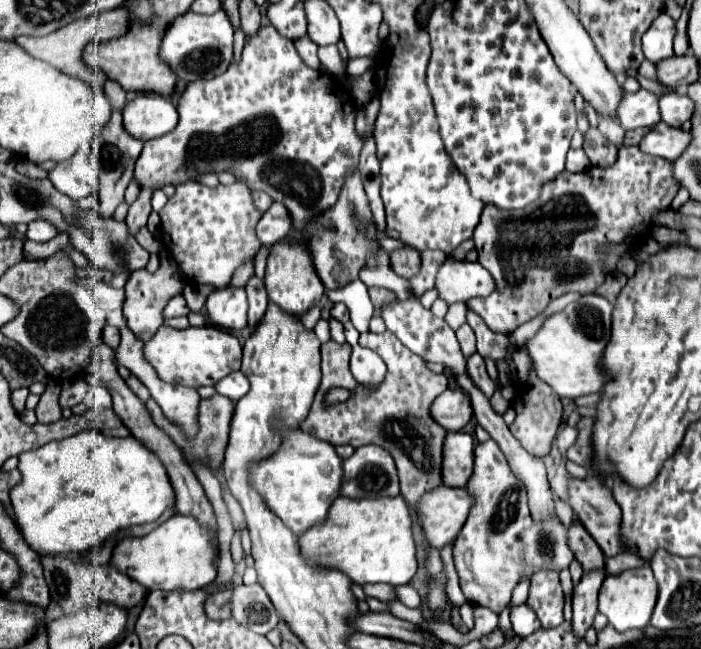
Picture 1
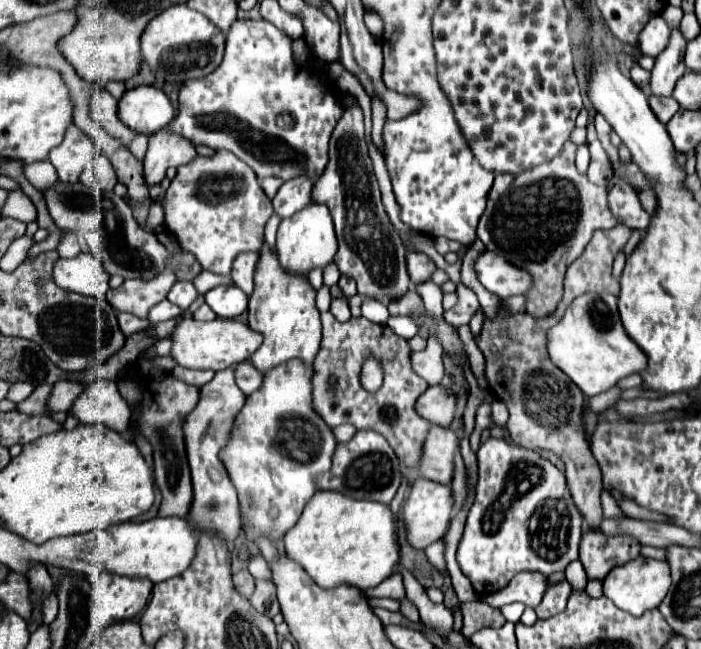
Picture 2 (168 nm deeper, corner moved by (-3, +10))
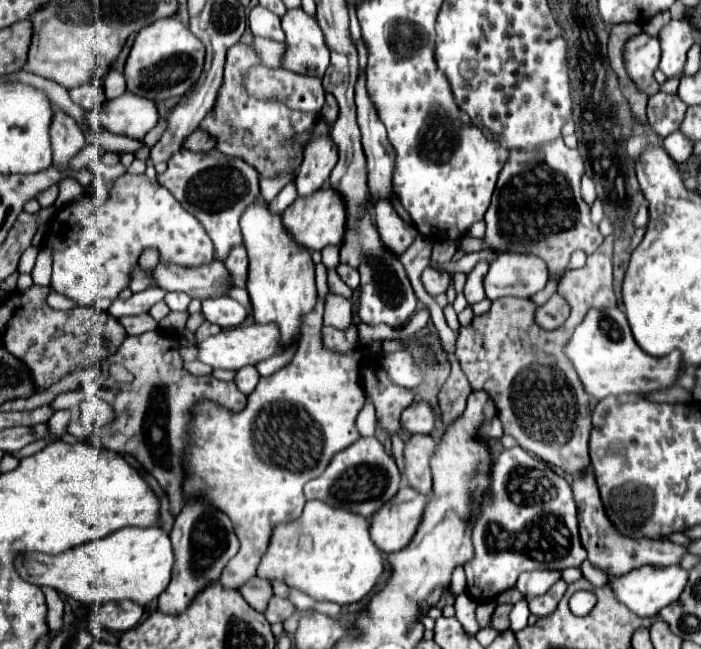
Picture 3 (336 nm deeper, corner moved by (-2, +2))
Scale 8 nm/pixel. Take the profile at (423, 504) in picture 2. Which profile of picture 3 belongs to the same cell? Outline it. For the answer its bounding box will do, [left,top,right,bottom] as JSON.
[370,486,428,554]

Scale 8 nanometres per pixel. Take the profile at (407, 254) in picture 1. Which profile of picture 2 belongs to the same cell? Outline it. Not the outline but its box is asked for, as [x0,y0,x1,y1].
[407,252,435,284]

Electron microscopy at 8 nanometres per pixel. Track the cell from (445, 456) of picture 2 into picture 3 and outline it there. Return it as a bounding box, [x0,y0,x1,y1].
[404,434,436,494]

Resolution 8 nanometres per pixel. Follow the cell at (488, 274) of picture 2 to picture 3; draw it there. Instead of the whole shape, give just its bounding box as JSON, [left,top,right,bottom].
[484,254,548,300]

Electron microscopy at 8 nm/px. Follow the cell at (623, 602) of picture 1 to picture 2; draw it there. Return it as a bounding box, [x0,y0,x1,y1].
[603,558,671,616]

